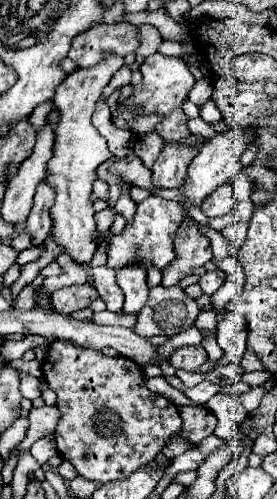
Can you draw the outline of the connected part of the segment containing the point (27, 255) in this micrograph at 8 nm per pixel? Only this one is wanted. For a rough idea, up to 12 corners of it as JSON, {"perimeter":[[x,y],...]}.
{"perimeter":[[45,245],[32,246],[19,253],[16,263],[21,267],[37,260]]}

